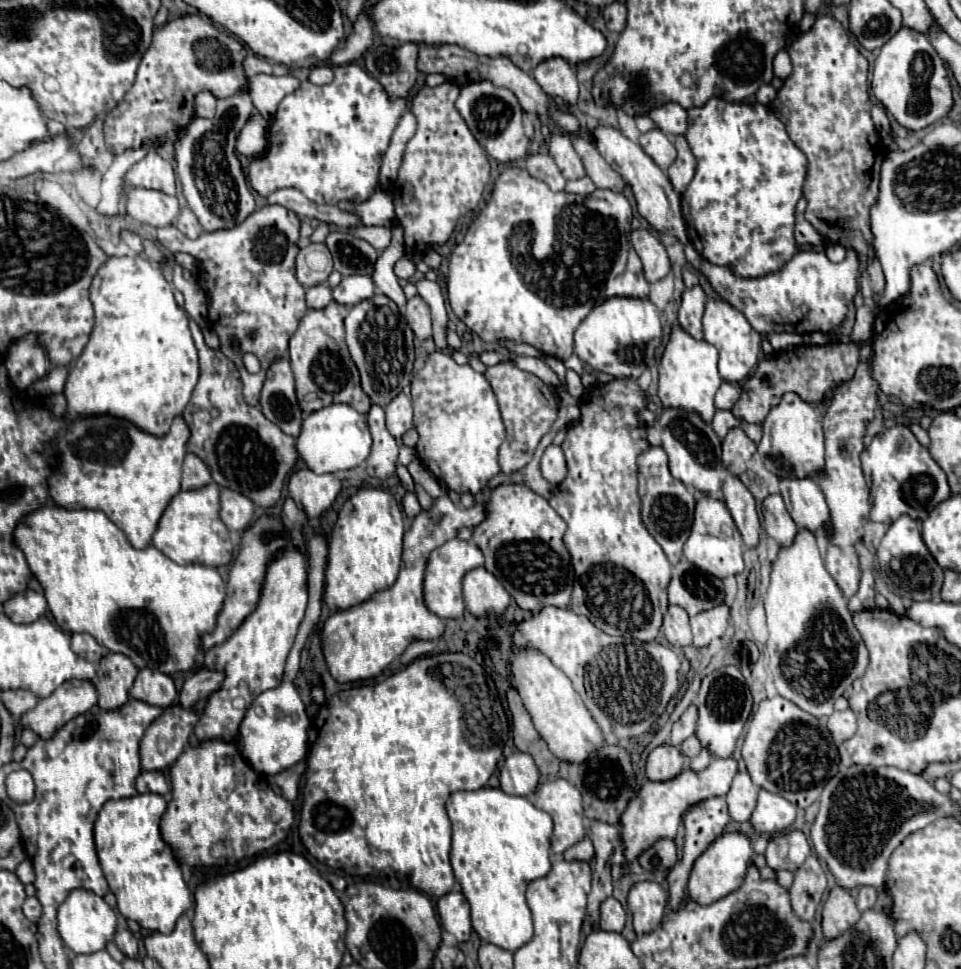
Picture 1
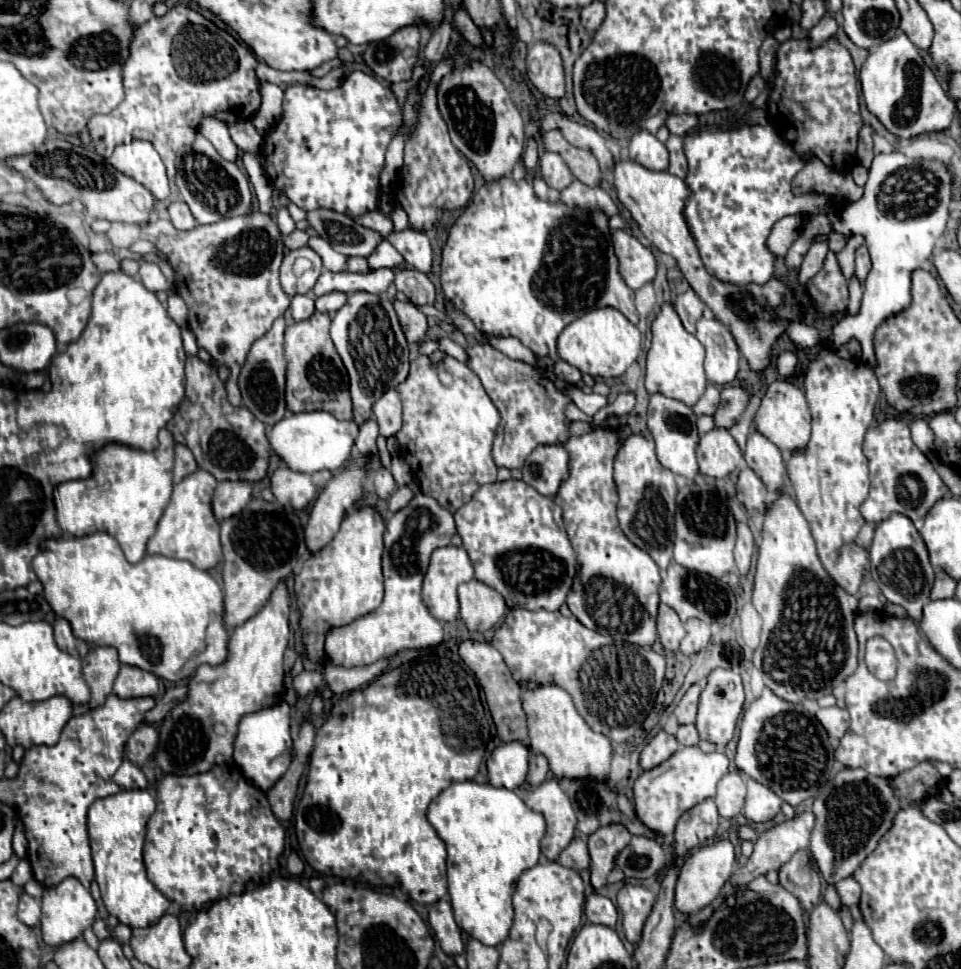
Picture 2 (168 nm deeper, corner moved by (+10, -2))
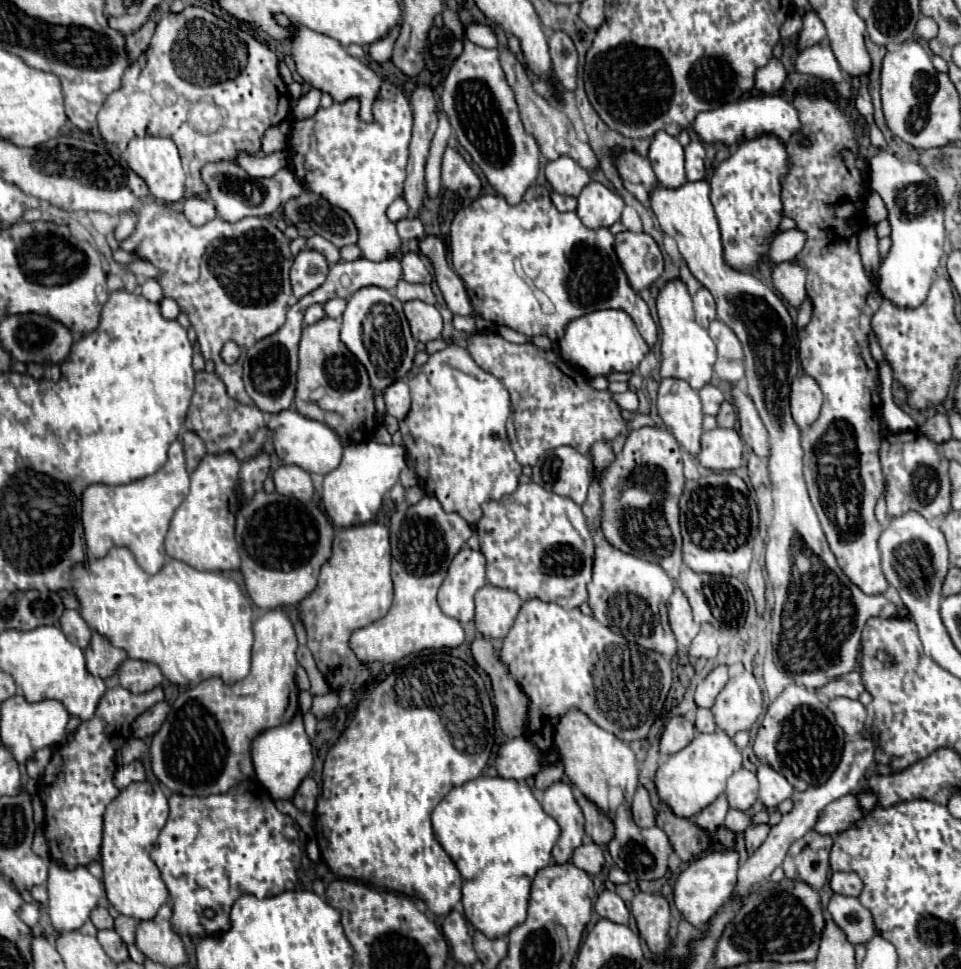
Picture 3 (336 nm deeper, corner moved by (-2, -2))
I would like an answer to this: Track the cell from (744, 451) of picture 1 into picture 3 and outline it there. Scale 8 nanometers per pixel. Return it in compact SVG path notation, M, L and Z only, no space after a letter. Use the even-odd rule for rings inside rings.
M714 428L702 434L702 450L696 456L704 468L736 470L742 466L744 442L736 430Z

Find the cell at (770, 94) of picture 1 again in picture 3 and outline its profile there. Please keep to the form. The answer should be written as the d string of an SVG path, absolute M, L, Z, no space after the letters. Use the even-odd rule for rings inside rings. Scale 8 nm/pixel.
M772 58L764 68L756 70L756 90L766 96L778 94L784 86L784 80L786 80L786 70L782 62L776 58Z

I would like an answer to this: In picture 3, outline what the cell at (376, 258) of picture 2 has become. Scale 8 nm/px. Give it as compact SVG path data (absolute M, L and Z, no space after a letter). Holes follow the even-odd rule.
M390 82L380 86L372 106L372 122L360 120L358 110L360 100L348 98L334 102L330 108L318 108L318 112L306 120L296 120L288 134L286 154L296 178L306 190L326 198L332 206L344 208L352 220L356 220L362 256L382 262L390 256L398 256L402 246L394 222L386 216L386 208L402 194L412 134L412 110L406 94Z

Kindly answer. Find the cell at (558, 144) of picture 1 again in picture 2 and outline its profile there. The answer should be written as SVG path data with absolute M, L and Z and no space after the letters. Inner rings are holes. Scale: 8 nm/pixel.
M542 152L540 172L542 172L544 182L554 190L564 190L574 180L574 176L572 176L570 168L566 166L566 162L562 160L562 156L554 154L554 152Z

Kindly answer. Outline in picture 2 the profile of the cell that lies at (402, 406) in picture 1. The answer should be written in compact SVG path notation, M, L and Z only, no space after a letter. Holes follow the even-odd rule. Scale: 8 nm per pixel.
M388 390L384 392L384 396L380 400L376 400L376 404L372 406L372 412L376 416L378 428L382 436L394 436L400 426L402 426L402 402L400 402L400 394L396 390Z

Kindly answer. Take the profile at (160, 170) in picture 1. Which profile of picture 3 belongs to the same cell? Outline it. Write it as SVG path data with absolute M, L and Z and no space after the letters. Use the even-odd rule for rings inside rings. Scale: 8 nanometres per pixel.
M160 136L132 138L122 156L124 160L128 160L128 166L148 184L148 188L152 188L154 198L162 202L178 202L184 196L184 170L180 164L176 144L172 140Z

